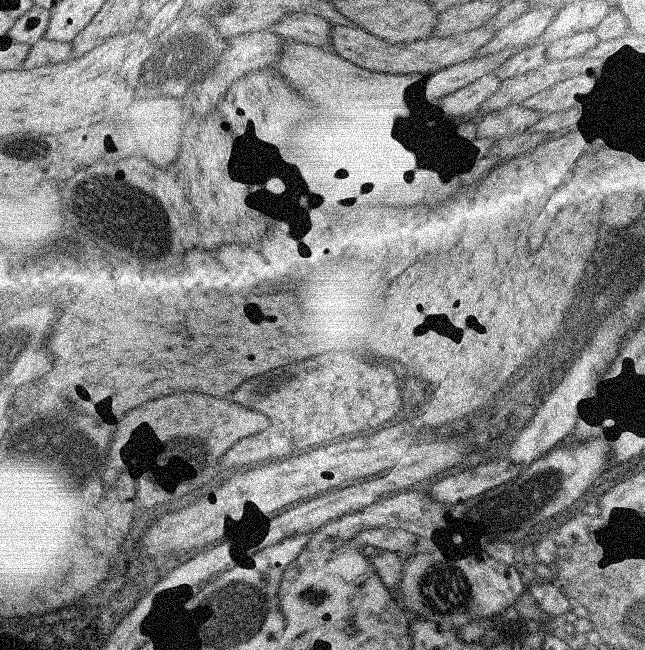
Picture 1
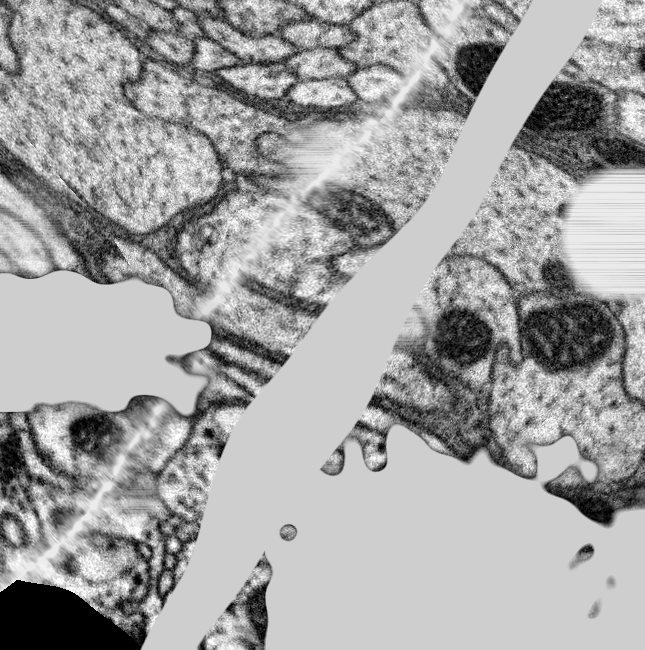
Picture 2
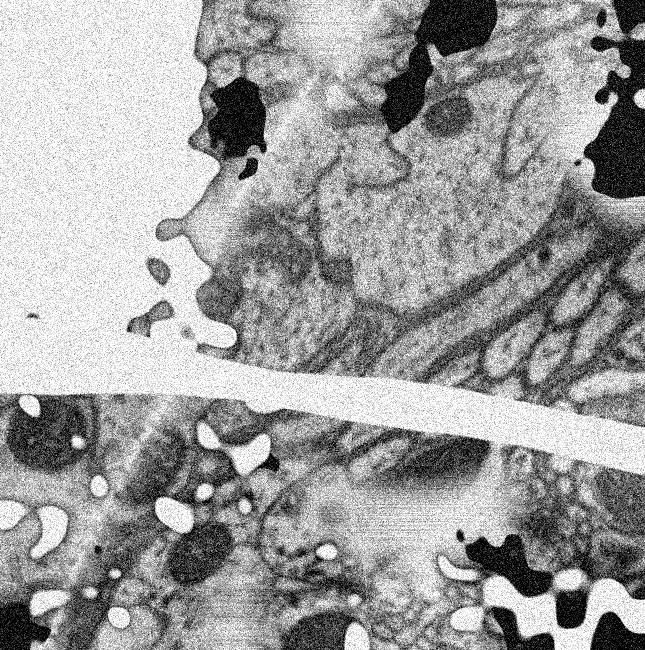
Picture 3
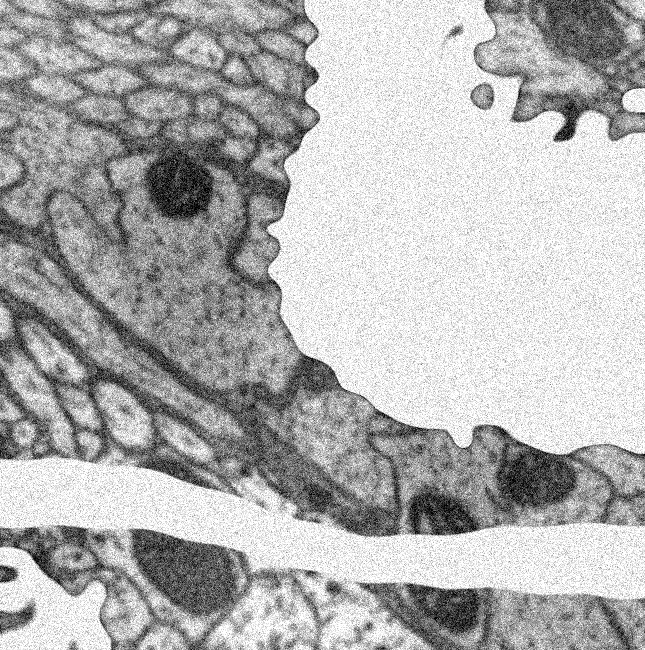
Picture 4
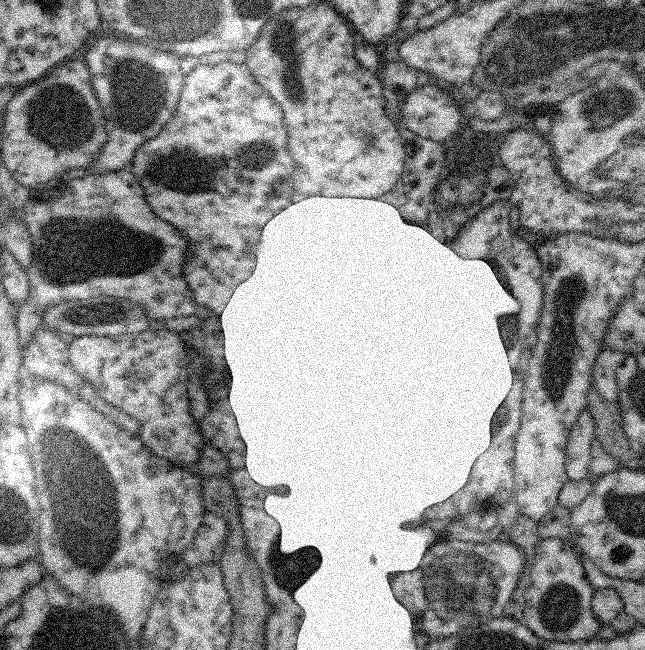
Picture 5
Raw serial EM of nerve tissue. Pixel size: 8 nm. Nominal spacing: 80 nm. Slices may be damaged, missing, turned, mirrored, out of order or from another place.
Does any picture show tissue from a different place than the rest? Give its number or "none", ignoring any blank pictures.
5

